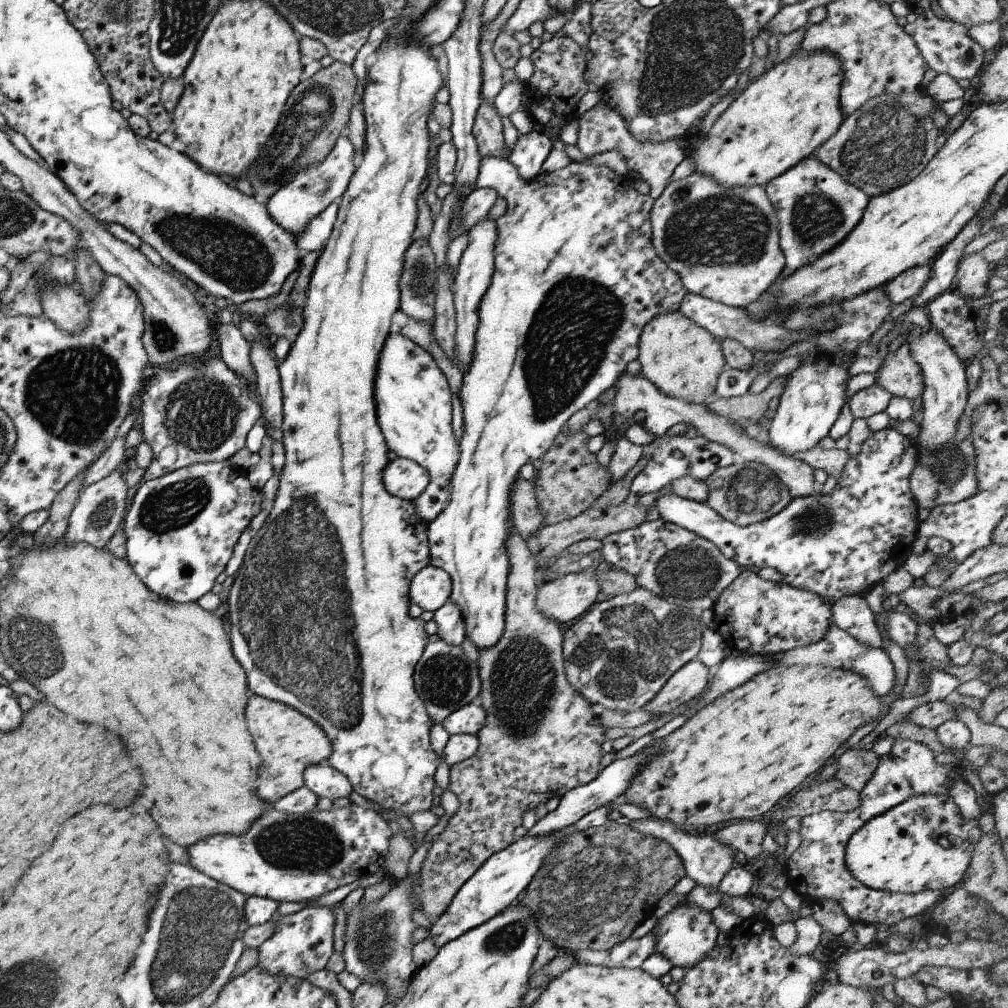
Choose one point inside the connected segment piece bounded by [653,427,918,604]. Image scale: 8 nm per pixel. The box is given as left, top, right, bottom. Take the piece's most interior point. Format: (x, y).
(843, 543)

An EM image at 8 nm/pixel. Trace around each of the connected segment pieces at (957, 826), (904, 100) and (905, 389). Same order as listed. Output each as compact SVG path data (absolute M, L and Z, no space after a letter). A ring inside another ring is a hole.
M913 795L879 816L865 821L853 832L844 850L847 870L856 881L870 889L890 893L918 893L927 889L945 891L960 885L971 862L973 845L982 835L977 819L964 819L951 800L943 795Z
M925 68L916 91L867 99L813 152L814 158L834 170L846 183L862 190L868 198L913 180L939 147L940 132L928 115L935 102L925 90L937 75L934 70Z
M903 342L895 352L887 351L876 372L875 382L891 397L911 400L922 393L922 374L917 363L910 357L907 342Z

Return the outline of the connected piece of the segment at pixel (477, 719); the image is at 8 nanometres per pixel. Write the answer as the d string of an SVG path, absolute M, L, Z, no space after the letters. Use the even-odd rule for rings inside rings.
M469 703L448 714L440 724L449 735L475 735L484 720L485 711L481 706Z

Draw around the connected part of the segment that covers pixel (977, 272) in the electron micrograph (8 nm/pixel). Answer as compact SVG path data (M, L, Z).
M977 253L963 256L954 276L953 290L965 299L983 296L991 265Z

